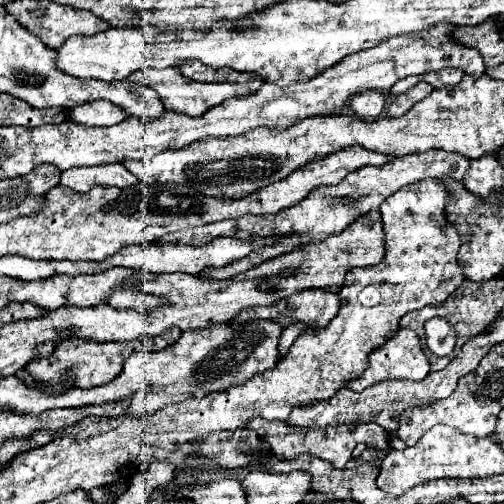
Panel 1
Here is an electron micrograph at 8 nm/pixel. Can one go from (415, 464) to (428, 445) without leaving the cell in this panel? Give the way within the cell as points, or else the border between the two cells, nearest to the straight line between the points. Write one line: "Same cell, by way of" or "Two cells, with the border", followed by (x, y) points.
Same cell, by way of (420, 453)

